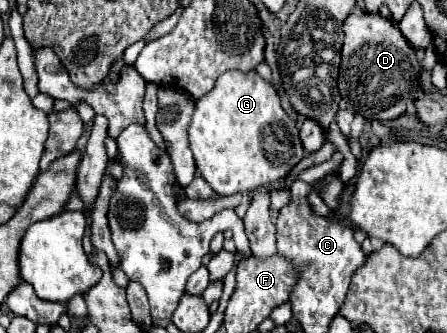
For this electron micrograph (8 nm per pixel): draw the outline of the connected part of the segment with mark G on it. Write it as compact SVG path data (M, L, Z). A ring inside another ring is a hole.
M256 70L222 74L210 94L196 100L188 136L196 168L218 196L256 190L282 180L304 156L296 120L284 112L278 92Z

